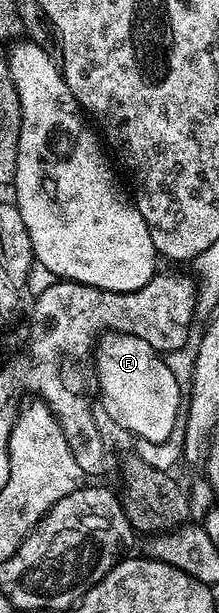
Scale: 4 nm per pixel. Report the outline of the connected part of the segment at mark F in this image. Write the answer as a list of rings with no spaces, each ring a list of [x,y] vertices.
[[[105,332],[101,334],[94,347],[94,383],[100,386],[99,406],[110,413],[113,421],[118,421],[122,429],[126,429],[129,436],[145,439],[148,443],[160,443],[168,435],[168,430],[172,427],[172,414],[176,411],[176,406],[182,403],[182,385],[168,368],[165,356],[161,352],[155,351],[142,338],[136,338],[130,334],[120,332]]]

